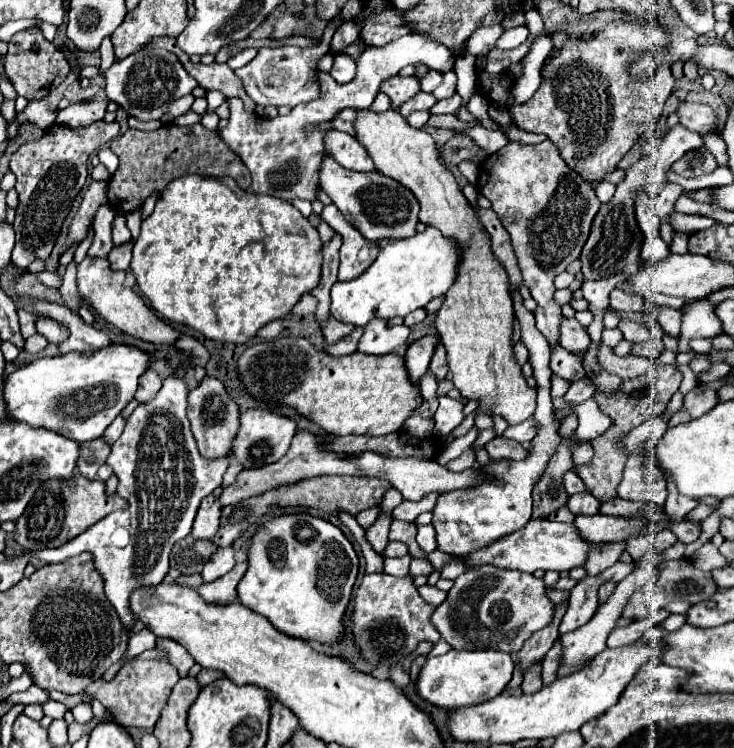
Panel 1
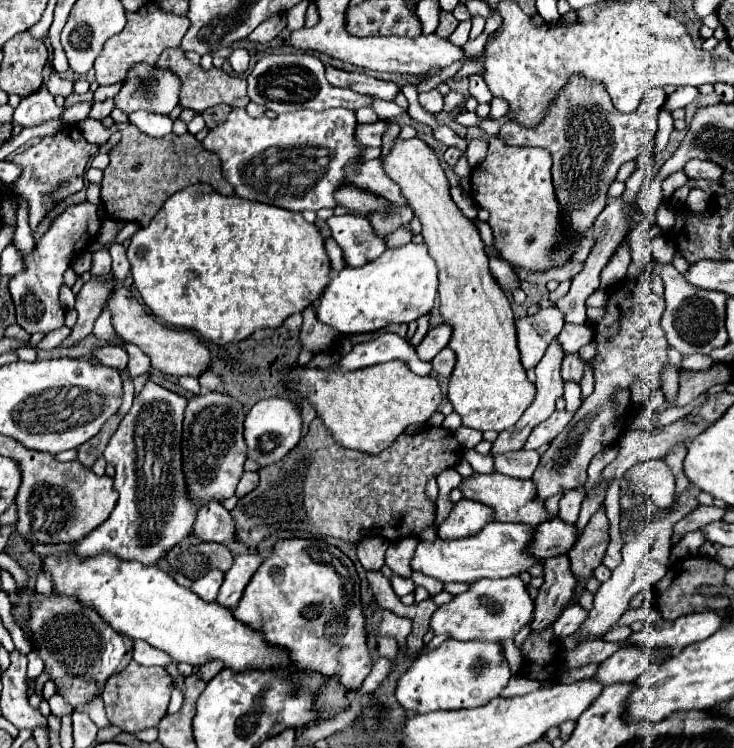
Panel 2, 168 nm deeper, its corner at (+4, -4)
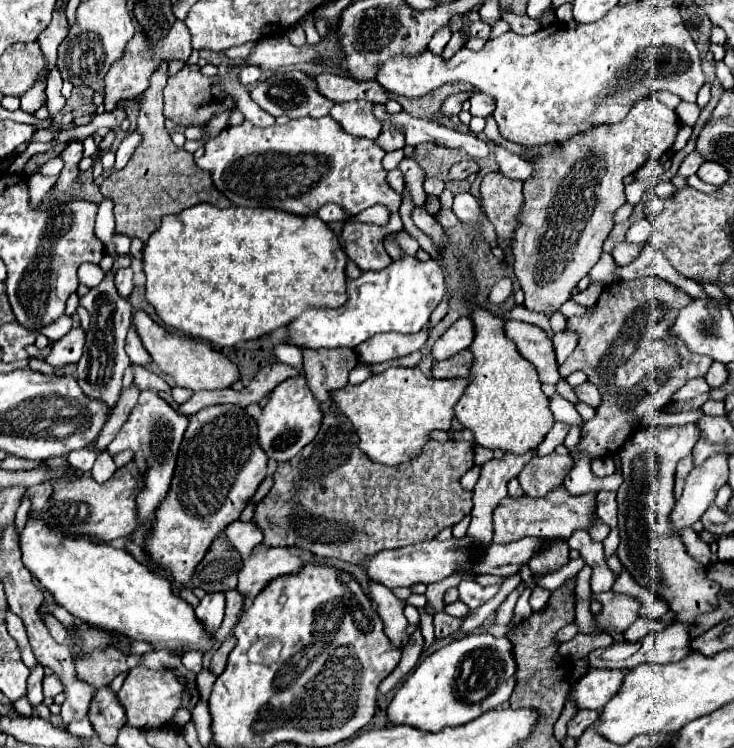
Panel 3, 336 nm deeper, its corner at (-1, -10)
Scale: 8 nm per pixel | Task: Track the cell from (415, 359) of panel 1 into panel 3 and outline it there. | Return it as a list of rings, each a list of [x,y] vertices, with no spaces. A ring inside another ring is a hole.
[[[462,316],[460,320],[456,320],[434,344],[432,348],[432,356],[434,360],[444,360],[450,358],[454,354],[458,354],[460,350],[468,348],[474,340],[474,324],[470,316]]]

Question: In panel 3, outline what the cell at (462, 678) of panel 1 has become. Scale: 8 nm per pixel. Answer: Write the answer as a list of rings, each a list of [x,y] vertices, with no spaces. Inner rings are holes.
[[[468,634],[460,640],[450,642],[448,646],[440,648],[438,652],[426,656],[412,674],[404,680],[404,684],[398,688],[394,700],[388,706],[388,720],[394,726],[412,726],[426,732],[438,732],[446,726],[462,726],[466,722],[472,722],[480,714],[498,708],[502,702],[506,702],[514,690],[516,684],[516,662],[512,654],[512,642],[502,636],[494,638],[492,634]]]

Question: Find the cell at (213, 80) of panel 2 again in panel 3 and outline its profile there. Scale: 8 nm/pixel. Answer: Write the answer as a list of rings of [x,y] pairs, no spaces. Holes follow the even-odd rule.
[[[184,66],[178,74],[168,78],[168,84],[164,88],[164,116],[180,122],[182,126],[192,126],[192,124],[206,124],[210,118],[218,112],[224,112],[226,108],[234,108],[234,102],[228,94],[220,90],[220,84],[216,78],[208,78],[200,74],[198,66]]]

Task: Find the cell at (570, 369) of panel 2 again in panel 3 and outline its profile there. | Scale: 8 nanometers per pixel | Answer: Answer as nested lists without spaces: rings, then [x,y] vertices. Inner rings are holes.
[[[584,382],[582,386],[576,386],[574,390],[576,390],[578,398],[580,398],[584,404],[588,404],[588,406],[592,406],[592,408],[598,408],[598,406],[600,406],[602,396],[600,396],[600,392],[596,390],[596,386],[592,386],[590,382]]]

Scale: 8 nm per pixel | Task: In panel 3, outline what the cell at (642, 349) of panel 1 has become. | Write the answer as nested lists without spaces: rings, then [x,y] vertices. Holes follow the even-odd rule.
[[[646,276],[646,278],[620,280],[608,284],[590,314],[568,318],[566,326],[570,332],[578,336],[578,346],[564,362],[564,366],[560,366],[560,374],[570,376],[572,372],[580,370],[588,376],[588,382],[592,382],[602,392],[602,404],[600,408],[596,408],[596,416],[584,422],[582,438],[580,438],[580,450],[588,452],[592,460],[598,456],[602,458],[608,454],[610,456],[616,454],[618,448],[636,430],[638,418],[642,418],[650,410],[666,408],[672,402],[672,396],[676,394],[678,388],[682,388],[692,378],[706,376],[714,360],[690,352],[686,344],[670,332],[670,326],[678,318],[678,310],[688,306],[690,302],[692,298],[686,292],[682,292],[678,286],[668,284],[658,276]]]

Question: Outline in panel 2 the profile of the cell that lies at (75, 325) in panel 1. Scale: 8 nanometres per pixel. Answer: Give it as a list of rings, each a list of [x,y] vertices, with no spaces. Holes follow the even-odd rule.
[[[97,346],[91,350],[93,362],[101,362],[105,366],[113,366],[117,370],[125,370],[127,366],[127,352],[121,346]]]

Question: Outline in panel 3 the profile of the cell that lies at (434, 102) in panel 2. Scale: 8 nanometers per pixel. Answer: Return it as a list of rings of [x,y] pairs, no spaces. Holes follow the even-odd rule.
[[[468,92],[452,94],[450,98],[446,98],[446,100],[444,100],[444,104],[442,104],[442,112],[444,112],[446,116],[458,116],[458,112],[462,110],[464,100],[468,100],[468,98],[470,98],[470,94],[468,94]]]

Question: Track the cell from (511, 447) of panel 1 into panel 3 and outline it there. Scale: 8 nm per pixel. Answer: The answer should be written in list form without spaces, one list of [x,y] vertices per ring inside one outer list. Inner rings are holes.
[[[556,452],[548,456],[534,456],[520,472],[518,482],[526,496],[540,498],[564,484],[564,478],[572,470],[572,464],[572,456],[560,456]]]

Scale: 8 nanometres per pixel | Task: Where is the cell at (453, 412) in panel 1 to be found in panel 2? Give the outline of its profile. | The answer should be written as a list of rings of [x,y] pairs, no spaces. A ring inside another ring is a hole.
[[[393,332],[381,334],[369,342],[357,344],[347,356],[343,356],[337,364],[333,364],[333,368],[337,368],[337,370],[359,370],[359,368],[367,368],[373,364],[389,362],[389,360],[407,362],[407,366],[415,374],[421,374],[421,376],[431,374],[431,364],[419,360],[415,350],[409,348],[407,340],[401,338],[399,334],[393,334]]]

